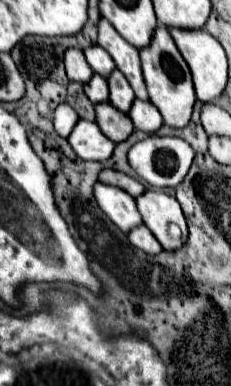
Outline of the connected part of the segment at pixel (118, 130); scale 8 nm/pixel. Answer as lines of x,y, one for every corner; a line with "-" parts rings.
111,103
95,105
95,115
101,133
109,137
113,143
121,143
133,133
131,119
127,115
121,115
115,107
111,107

